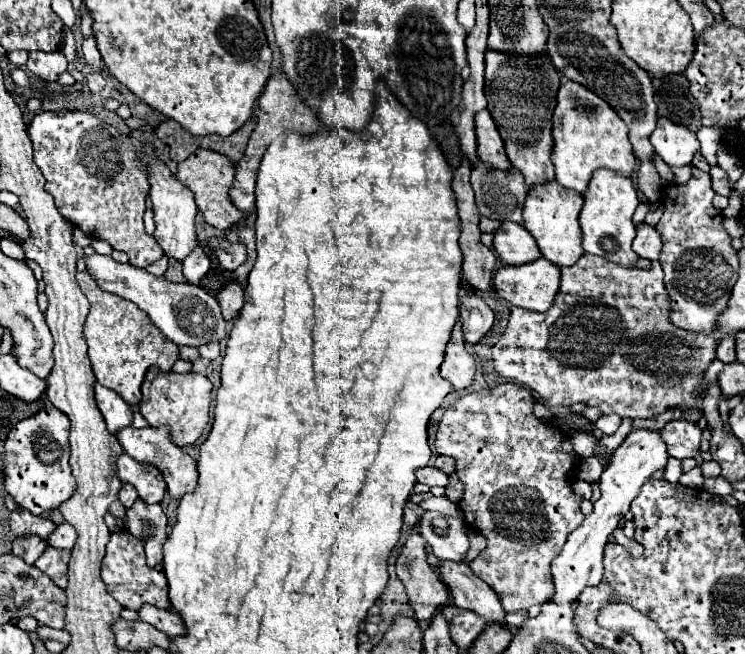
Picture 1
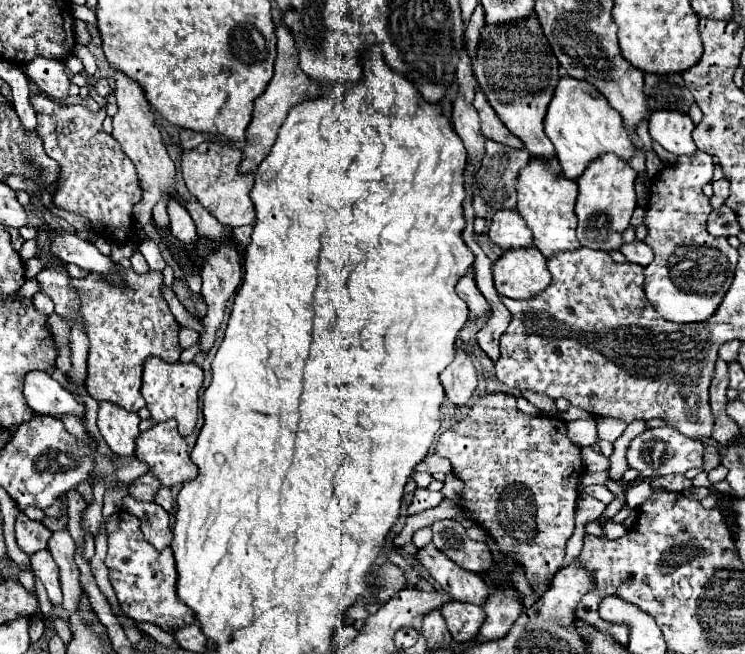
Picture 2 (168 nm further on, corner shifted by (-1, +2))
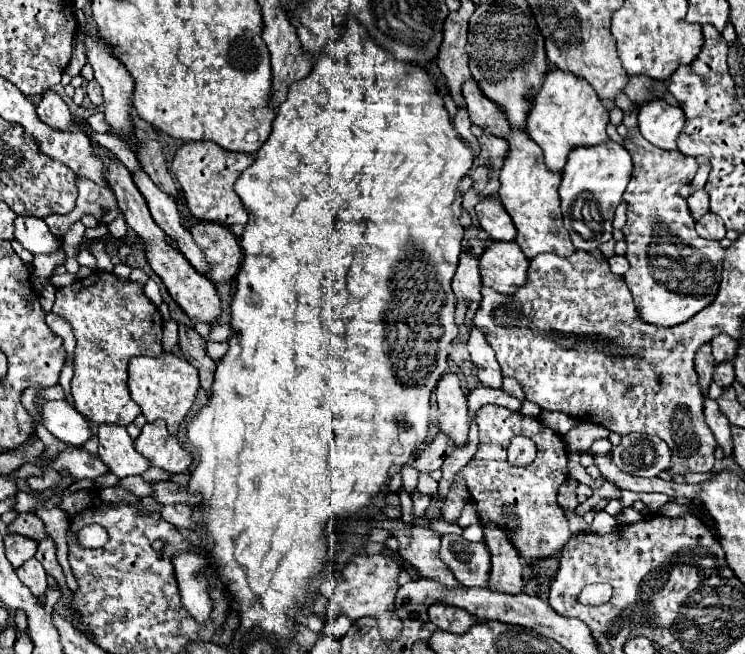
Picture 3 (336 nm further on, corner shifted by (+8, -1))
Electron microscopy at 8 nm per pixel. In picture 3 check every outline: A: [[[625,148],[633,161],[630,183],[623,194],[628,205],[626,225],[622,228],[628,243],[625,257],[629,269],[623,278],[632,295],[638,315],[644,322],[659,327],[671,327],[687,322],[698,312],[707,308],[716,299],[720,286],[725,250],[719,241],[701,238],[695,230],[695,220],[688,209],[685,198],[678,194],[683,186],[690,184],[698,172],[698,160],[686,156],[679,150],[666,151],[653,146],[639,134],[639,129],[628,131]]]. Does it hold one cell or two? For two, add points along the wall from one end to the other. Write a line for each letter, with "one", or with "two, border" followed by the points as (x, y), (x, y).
A: one

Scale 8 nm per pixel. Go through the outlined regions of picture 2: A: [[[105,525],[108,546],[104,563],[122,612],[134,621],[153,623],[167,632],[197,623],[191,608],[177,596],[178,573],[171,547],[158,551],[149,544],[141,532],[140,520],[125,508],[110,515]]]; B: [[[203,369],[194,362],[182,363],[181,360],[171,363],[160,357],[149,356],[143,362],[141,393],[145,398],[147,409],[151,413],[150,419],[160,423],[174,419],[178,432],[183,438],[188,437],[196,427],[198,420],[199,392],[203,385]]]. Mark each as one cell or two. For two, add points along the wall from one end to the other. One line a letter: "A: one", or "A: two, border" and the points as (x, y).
A: one
B: one

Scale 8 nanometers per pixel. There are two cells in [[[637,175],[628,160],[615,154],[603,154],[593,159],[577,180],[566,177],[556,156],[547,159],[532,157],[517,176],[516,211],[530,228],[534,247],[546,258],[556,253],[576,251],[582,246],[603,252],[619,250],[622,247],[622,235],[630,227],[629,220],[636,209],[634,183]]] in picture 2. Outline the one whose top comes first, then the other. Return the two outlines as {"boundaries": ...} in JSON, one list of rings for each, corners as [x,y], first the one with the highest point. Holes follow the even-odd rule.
{"boundaries":[[[[603,154],[593,159],[577,178],[578,195],[574,210],[578,221],[576,237],[582,246],[603,252],[622,247],[622,235],[630,227],[629,220],[636,209],[634,183],[637,175],[628,160],[615,154]]],[[[556,156],[547,159],[532,157],[517,176],[516,190],[516,211],[530,228],[534,247],[541,251],[544,257],[576,251],[582,247],[576,237],[578,221],[574,203],[578,195],[577,180],[566,177]]]]}

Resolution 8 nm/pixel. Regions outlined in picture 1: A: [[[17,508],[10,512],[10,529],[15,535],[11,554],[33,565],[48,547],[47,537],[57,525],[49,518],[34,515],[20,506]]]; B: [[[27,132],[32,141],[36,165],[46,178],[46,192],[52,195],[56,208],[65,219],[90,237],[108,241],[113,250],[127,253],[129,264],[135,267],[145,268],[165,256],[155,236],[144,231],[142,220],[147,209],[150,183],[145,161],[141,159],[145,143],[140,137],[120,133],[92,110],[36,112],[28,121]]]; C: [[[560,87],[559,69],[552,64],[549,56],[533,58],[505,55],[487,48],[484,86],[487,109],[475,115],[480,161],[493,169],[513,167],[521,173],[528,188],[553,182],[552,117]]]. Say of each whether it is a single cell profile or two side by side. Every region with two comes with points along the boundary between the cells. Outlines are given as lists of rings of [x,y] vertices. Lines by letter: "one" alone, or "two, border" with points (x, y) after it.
A: two, border (15, 537), (22, 534), (35, 533), (46, 540)
B: one
C: two, border (487, 109), (499, 132), (505, 154), (511, 165)

